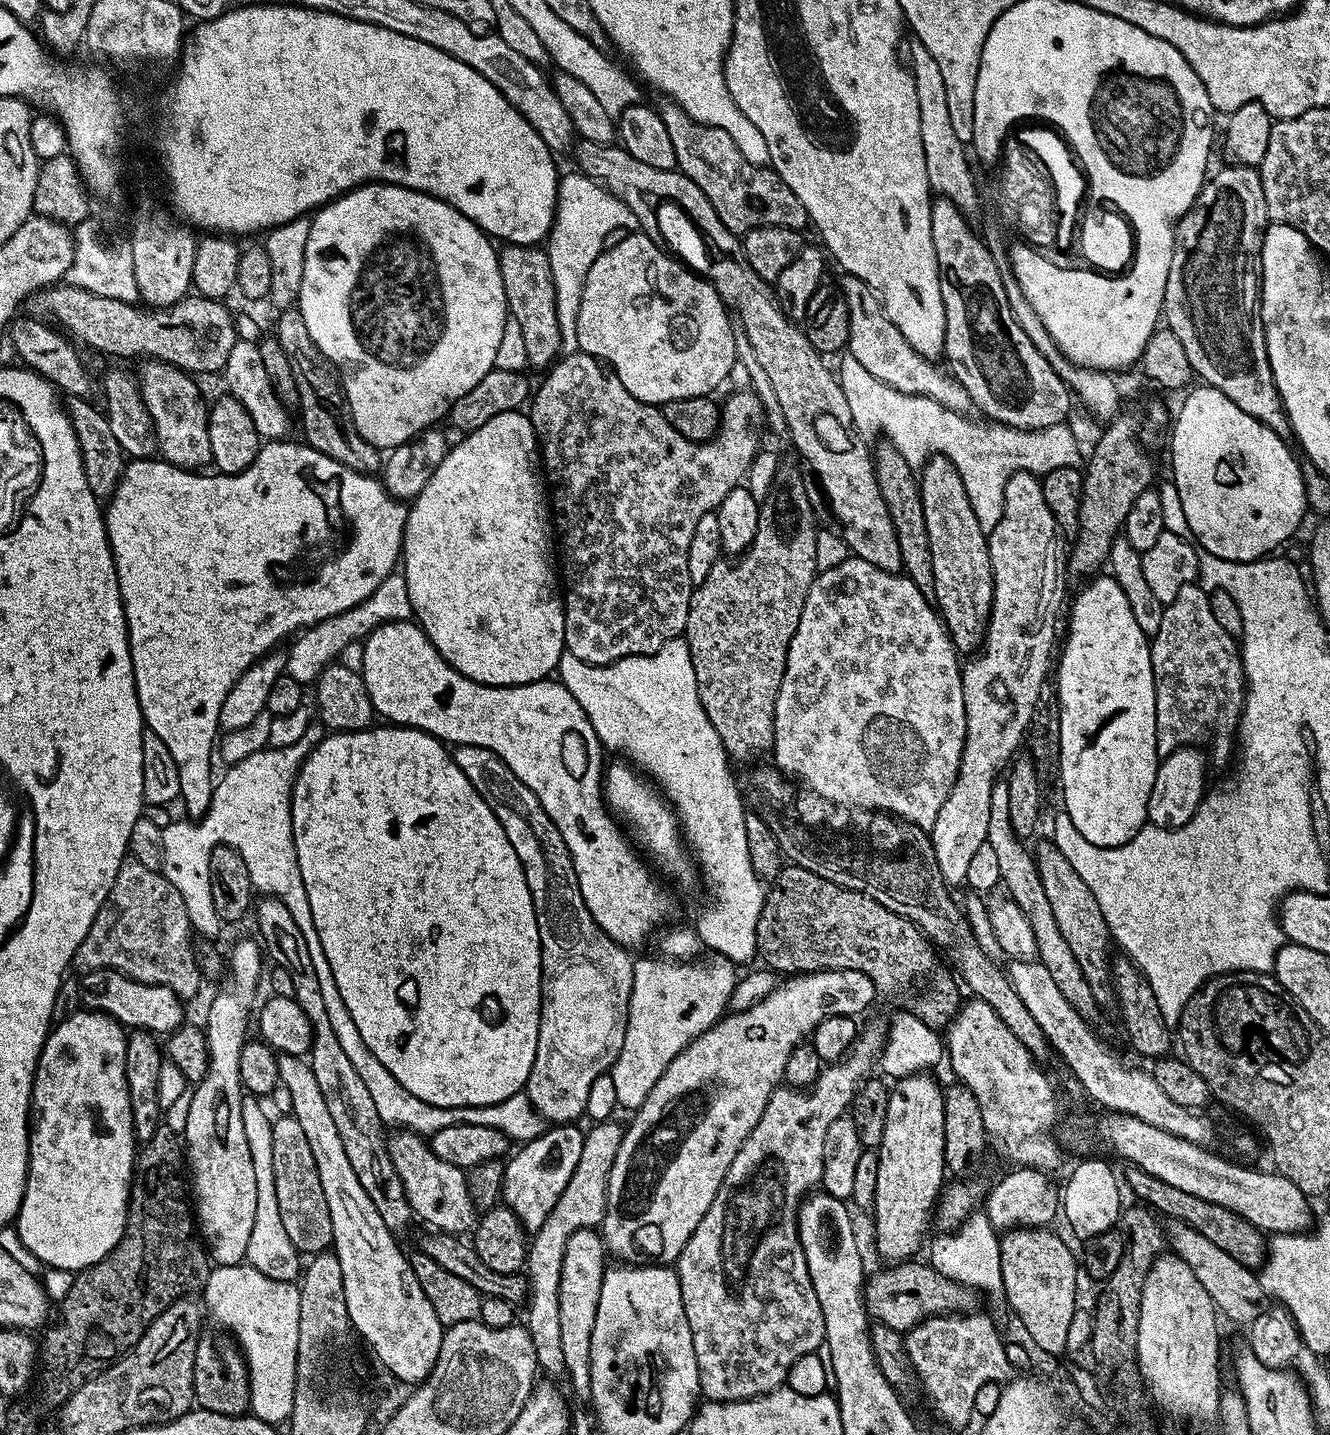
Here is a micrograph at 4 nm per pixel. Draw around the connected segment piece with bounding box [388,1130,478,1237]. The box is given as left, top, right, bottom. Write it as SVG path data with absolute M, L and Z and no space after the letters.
M400 1130L395 1135L396 1137L388 1140L388 1153L394 1162L394 1170L398 1174L398 1178L402 1180L402 1186L406 1190L406 1198L410 1202L415 1219L417 1221L425 1220L432 1227L429 1229L446 1236L463 1237L464 1232L471 1233L478 1223L478 1213L470 1198L465 1169L450 1166L450 1162L442 1162L442 1158L438 1158L434 1154L431 1143L417 1133Z

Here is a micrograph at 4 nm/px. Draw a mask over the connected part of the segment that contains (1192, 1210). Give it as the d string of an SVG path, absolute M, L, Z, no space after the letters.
M1129 1167L1128 1171L1128 1188L1137 1196L1141 1205L1147 1206L1151 1211L1169 1216L1167 1219L1172 1222L1189 1224L1202 1238L1210 1238L1218 1250L1226 1250L1234 1262L1242 1262L1242 1266L1253 1270L1263 1269L1268 1262L1270 1251L1269 1241L1265 1233L1259 1228L1255 1228L1246 1218L1218 1206L1214 1202L1202 1202L1202 1198L1194 1198L1194 1194L1182 1194L1182 1190L1174 1190L1174 1186L1160 1181L1158 1178L1151 1177L1144 1170Z

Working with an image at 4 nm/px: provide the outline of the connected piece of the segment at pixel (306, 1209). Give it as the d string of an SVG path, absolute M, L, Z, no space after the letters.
M285 1114L280 1121L277 1119L272 1125L272 1133L274 1134L274 1187L277 1190L278 1211L282 1216L283 1225L286 1226L287 1237L305 1257L318 1257L334 1245L334 1222L330 1222L330 1205L326 1202L326 1193L322 1190L322 1178L318 1176L318 1162L314 1162L310 1141L295 1116Z

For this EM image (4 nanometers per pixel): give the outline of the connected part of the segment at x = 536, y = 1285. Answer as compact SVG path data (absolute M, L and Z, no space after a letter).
M616 1122L597 1123L587 1129L582 1159L578 1162L578 1170L574 1170L574 1178L570 1178L570 1186L566 1186L566 1194L558 1198L558 1206L546 1218L542 1230L534 1233L528 1249L526 1275L530 1293L526 1305L528 1321L526 1327L532 1336L536 1362L545 1377L563 1377L566 1373L566 1358L562 1354L562 1302L560 1287L562 1286L562 1262L566 1260L566 1246L570 1246L570 1238L585 1230L596 1230L606 1218L607 1190L611 1170L615 1159L622 1148L625 1129L619 1128Z

